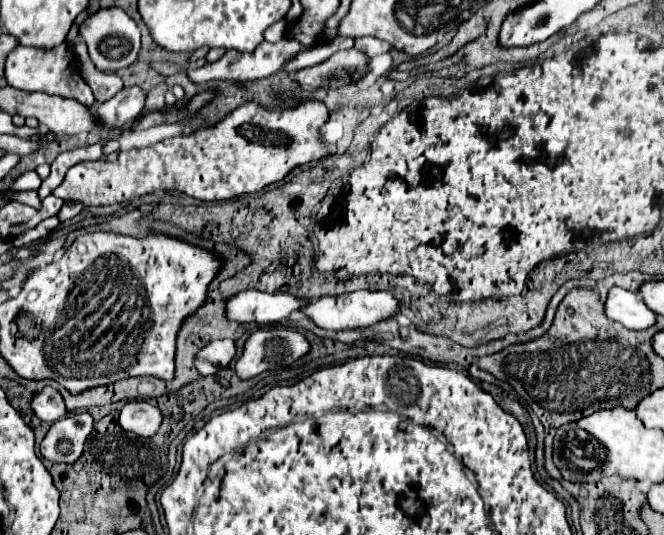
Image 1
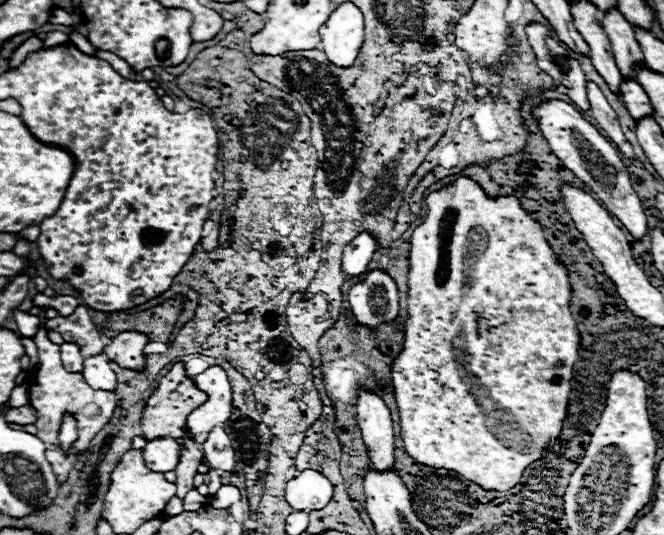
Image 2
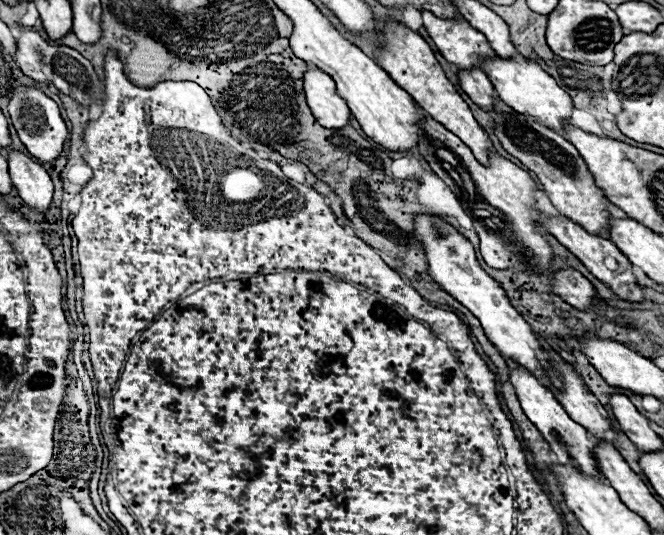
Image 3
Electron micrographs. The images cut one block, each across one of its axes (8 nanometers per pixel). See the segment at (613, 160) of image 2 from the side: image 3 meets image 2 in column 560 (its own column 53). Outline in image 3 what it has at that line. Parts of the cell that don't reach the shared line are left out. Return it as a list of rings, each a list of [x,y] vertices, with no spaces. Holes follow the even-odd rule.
[[[20,86],[10,94],[10,104],[8,104],[8,112],[12,118],[12,124],[22,140],[22,144],[26,146],[26,150],[30,152],[32,158],[36,158],[36,162],[40,164],[48,164],[54,162],[62,150],[64,150],[64,142],[68,138],[68,128],[60,116],[58,104],[54,100],[50,100],[38,86]]]

